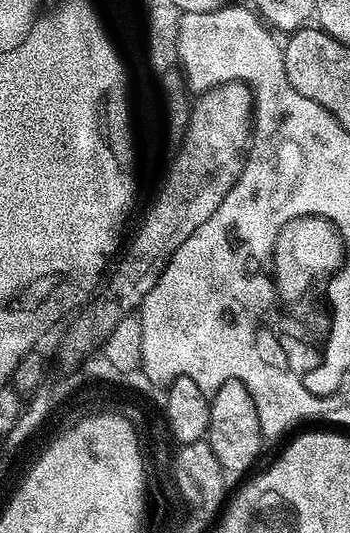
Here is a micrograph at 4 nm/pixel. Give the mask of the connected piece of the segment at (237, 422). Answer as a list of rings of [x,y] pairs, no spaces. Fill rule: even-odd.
[[[224,379],[221,387],[210,395],[210,425],[207,441],[214,457],[218,457],[218,465],[229,475],[240,475],[243,471],[251,472],[260,450],[266,446],[262,429],[258,425],[258,409],[254,409],[254,397],[250,397],[250,389],[242,385],[242,381]]]

